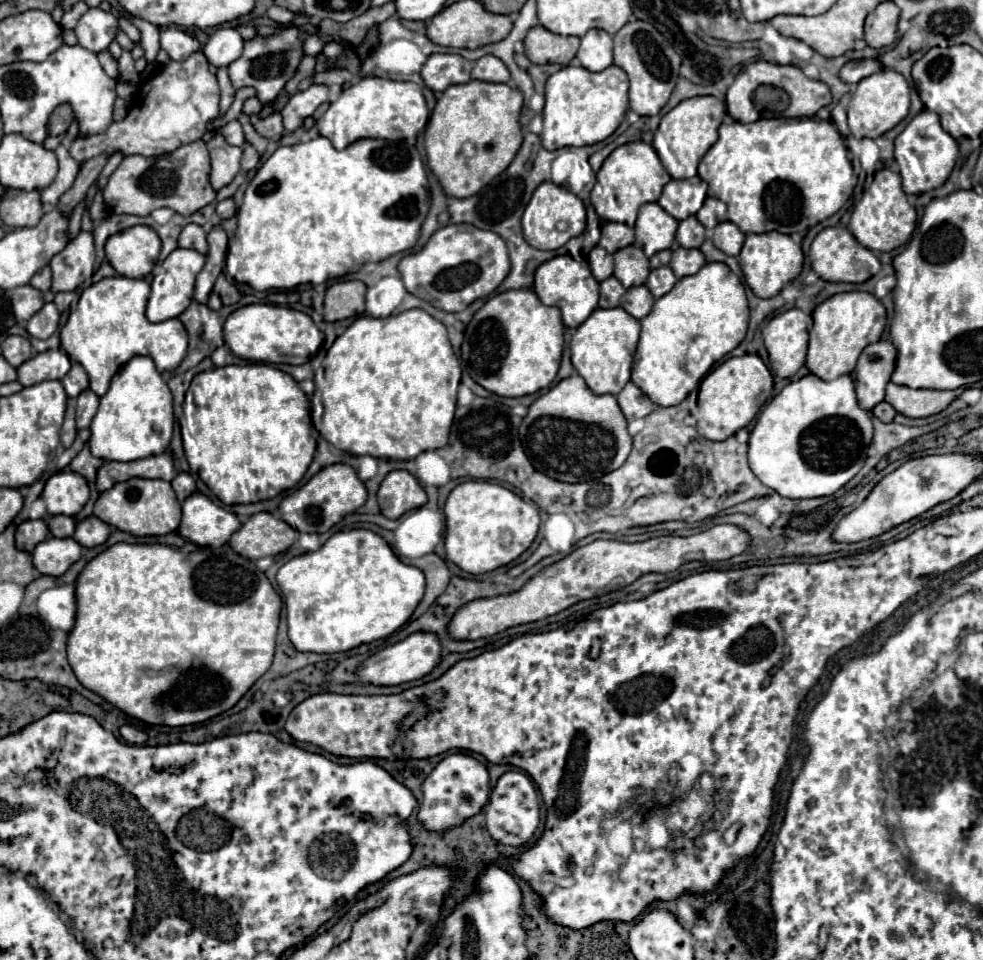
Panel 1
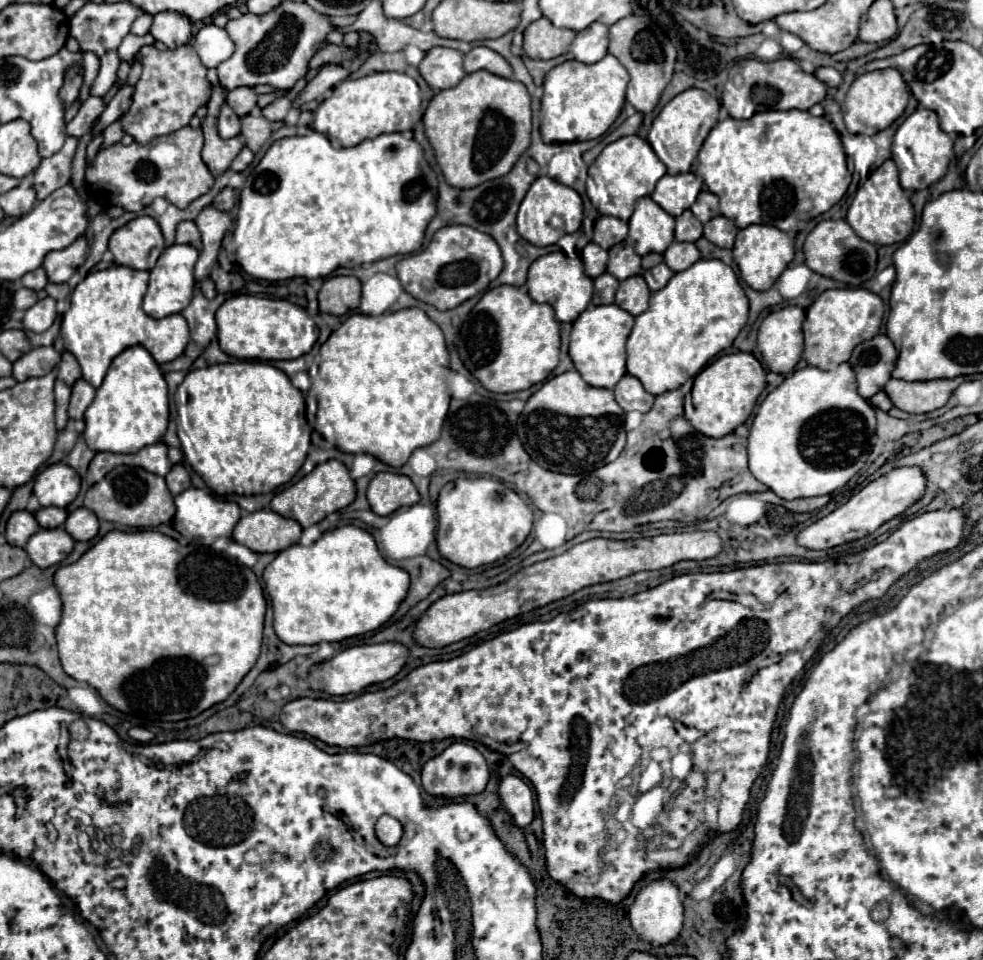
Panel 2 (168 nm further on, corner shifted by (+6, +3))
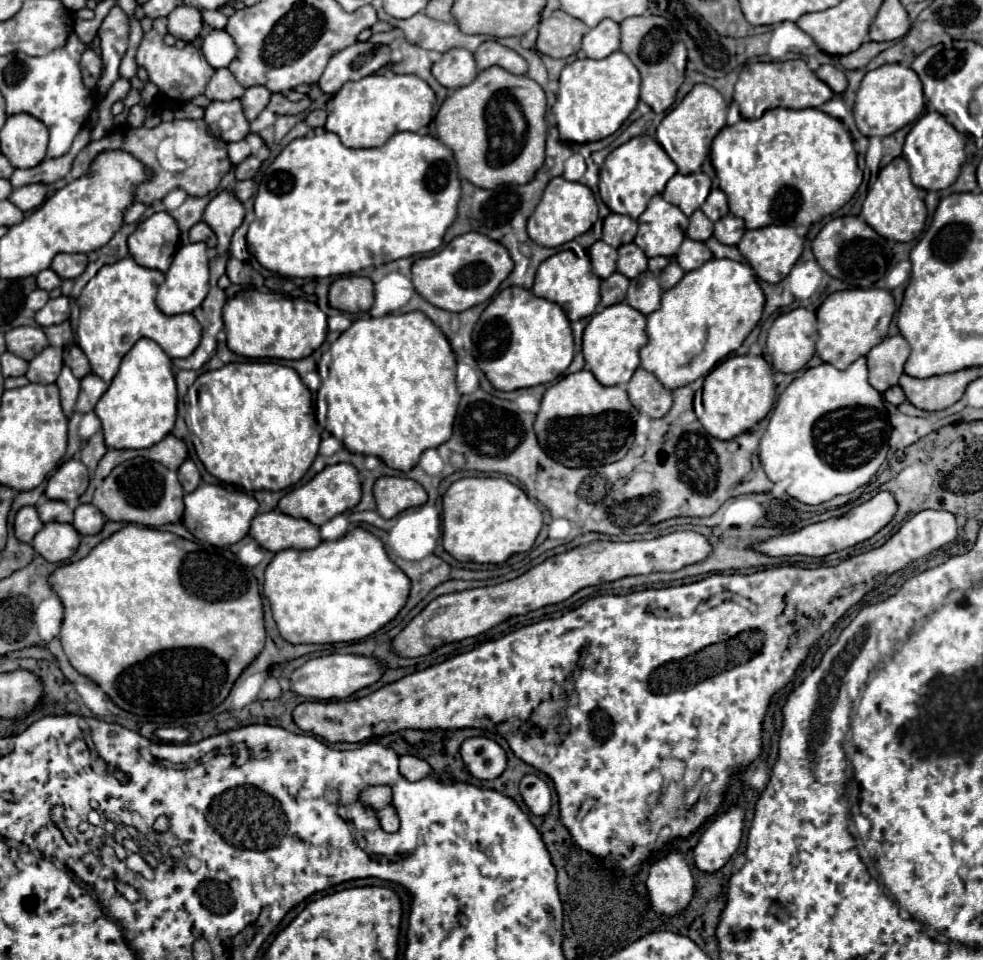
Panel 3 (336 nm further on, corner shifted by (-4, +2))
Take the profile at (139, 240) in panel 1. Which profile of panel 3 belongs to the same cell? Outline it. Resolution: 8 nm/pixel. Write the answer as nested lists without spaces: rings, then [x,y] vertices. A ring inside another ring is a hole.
[[[156,212],[142,220],[128,236],[130,256],[144,268],[166,272],[172,262],[172,252],[178,248],[178,228],[170,214]]]

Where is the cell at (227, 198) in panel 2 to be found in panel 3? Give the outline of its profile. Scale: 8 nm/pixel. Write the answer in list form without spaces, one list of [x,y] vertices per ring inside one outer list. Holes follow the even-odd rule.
[[[244,180],[244,182],[236,182],[234,186],[234,196],[240,200],[240,202],[246,202],[252,194],[254,194],[254,182],[252,180]]]

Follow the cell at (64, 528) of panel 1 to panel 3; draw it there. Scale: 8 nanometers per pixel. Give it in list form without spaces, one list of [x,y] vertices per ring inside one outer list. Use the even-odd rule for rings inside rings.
[[[46,500],[38,506],[42,522],[72,522],[72,508],[60,500]]]

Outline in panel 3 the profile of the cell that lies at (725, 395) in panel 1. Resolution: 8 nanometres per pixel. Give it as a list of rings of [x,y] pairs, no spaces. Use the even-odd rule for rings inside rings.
[[[730,356],[706,376],[702,388],[704,414],[696,410],[696,417],[708,434],[718,440],[732,440],[760,422],[770,412],[774,398],[774,368],[762,356]]]

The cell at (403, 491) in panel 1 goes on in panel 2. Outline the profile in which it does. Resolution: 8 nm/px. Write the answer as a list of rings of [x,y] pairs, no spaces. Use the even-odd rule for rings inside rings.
[[[378,473],[368,485],[368,503],[376,515],[390,515],[400,507],[408,507],[420,501],[414,483],[406,475]]]

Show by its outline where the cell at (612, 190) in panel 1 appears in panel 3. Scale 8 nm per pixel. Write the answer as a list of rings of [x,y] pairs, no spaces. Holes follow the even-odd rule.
[[[636,136],[610,152],[600,168],[600,198],[616,214],[632,216],[634,220],[644,212],[648,200],[664,192],[666,182],[676,174],[676,164],[650,136]]]

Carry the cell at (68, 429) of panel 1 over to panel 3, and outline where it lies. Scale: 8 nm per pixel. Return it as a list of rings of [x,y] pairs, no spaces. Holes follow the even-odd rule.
[[[68,366],[62,368],[58,380],[56,380],[58,388],[60,388],[60,398],[62,398],[62,410],[64,414],[70,418],[72,412],[74,412],[74,406],[76,406],[76,400],[78,400],[78,394],[80,394],[80,380],[76,380],[70,372]]]

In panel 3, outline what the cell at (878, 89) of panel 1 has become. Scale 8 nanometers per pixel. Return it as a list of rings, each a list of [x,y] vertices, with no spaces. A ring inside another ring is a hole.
[[[886,64],[864,76],[860,90],[856,93],[854,120],[864,136],[884,138],[900,130],[902,126],[914,122],[922,114],[922,110],[924,110],[924,94],[916,72],[912,72],[912,68],[904,64]]]

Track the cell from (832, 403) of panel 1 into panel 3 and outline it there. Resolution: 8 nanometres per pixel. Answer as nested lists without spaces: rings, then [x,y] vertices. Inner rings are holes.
[[[864,358],[856,360],[846,370],[838,370],[832,364],[820,364],[816,368],[808,368],[780,394],[770,414],[768,428],[760,440],[760,462],[772,482],[784,484],[786,494],[802,504],[822,504],[834,496],[850,494],[858,486],[870,482],[886,460],[888,430],[888,412],[882,394],[868,384]]]

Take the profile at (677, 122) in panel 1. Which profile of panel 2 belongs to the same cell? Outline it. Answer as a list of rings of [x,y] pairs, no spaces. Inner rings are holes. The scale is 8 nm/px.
[[[690,87],[690,89],[682,91],[680,95],[676,95],[658,113],[658,117],[654,119],[652,129],[648,133],[648,143],[652,145],[652,149],[658,155],[658,159],[666,165],[668,173],[676,175],[676,173],[690,171],[692,161],[696,159],[696,155],[698,155],[698,151],[700,151],[706,135],[718,123],[718,109],[720,109],[718,99],[714,99],[704,89]]]

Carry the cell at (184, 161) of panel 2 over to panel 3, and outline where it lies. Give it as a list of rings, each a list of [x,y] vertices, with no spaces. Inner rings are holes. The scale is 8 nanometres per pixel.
[[[172,120],[172,122],[160,122],[156,128],[120,126],[102,140],[90,142],[76,156],[70,176],[80,178],[90,174],[90,166],[96,160],[96,156],[110,150],[124,150],[144,164],[148,180],[140,182],[134,194],[136,200],[142,202],[144,206],[150,206],[154,200],[162,200],[174,188],[186,190],[188,196],[206,196],[208,192],[216,190],[222,176],[232,168],[226,154],[226,142],[214,138],[208,132],[204,120]]]

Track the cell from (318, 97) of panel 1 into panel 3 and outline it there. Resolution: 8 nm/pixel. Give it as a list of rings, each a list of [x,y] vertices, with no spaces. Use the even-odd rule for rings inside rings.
[[[356,42],[332,56],[318,86],[324,94],[336,94],[346,82],[370,76],[386,64],[388,64],[388,46]]]

